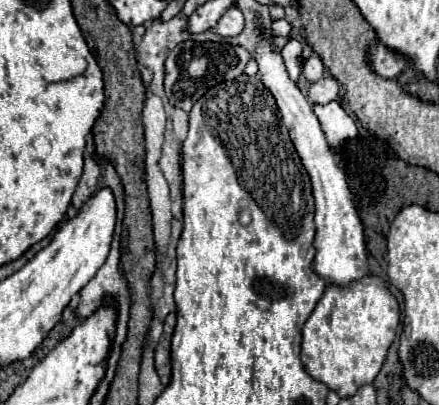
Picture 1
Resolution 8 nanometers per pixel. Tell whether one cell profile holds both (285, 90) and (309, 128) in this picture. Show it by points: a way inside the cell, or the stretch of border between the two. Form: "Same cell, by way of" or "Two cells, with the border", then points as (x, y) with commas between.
Same cell, by way of (295, 109)

